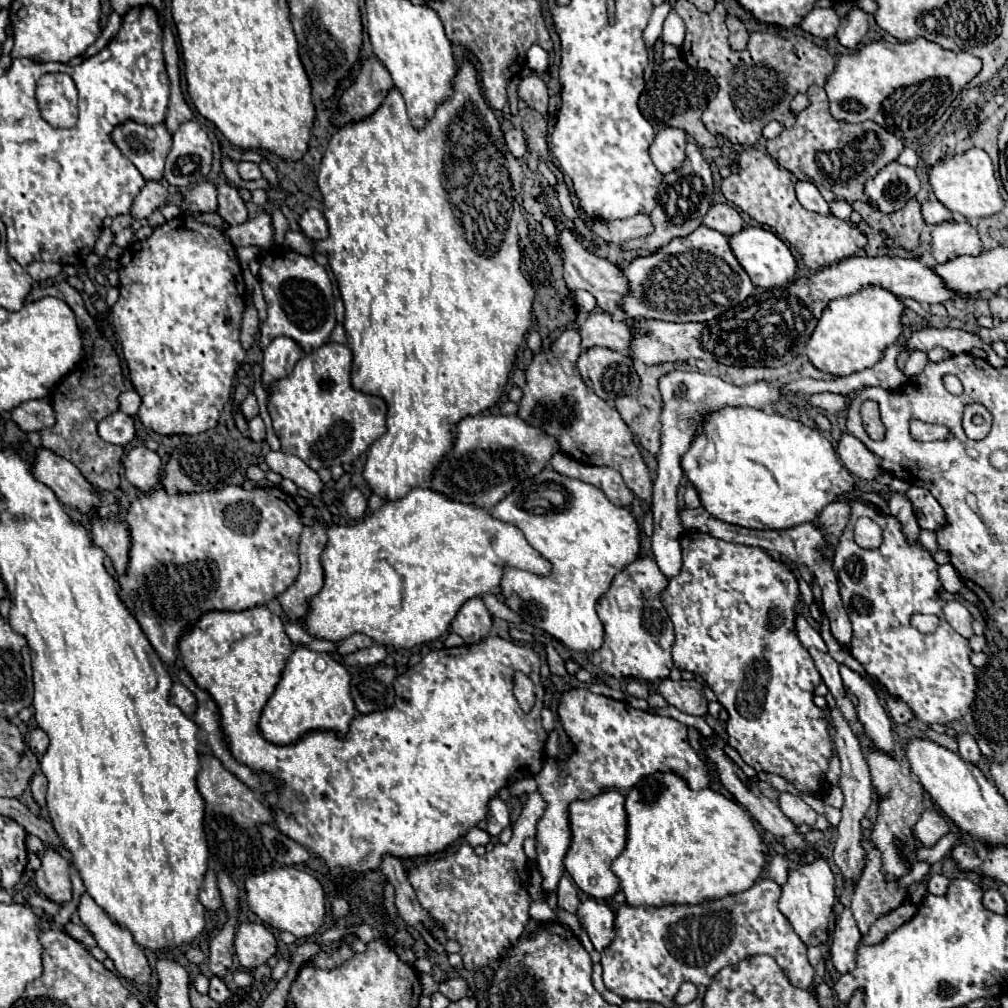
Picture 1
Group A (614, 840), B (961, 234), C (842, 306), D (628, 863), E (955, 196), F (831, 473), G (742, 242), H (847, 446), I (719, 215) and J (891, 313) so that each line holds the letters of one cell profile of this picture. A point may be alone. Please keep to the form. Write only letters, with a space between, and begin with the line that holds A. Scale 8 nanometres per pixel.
A
B
C J
D
E
F
G
H
I

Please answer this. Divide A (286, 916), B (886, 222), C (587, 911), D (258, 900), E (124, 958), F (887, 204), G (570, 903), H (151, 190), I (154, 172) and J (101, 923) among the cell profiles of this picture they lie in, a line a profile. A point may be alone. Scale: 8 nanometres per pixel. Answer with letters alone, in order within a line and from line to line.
A D
B
C
E J
F
G
H
I

